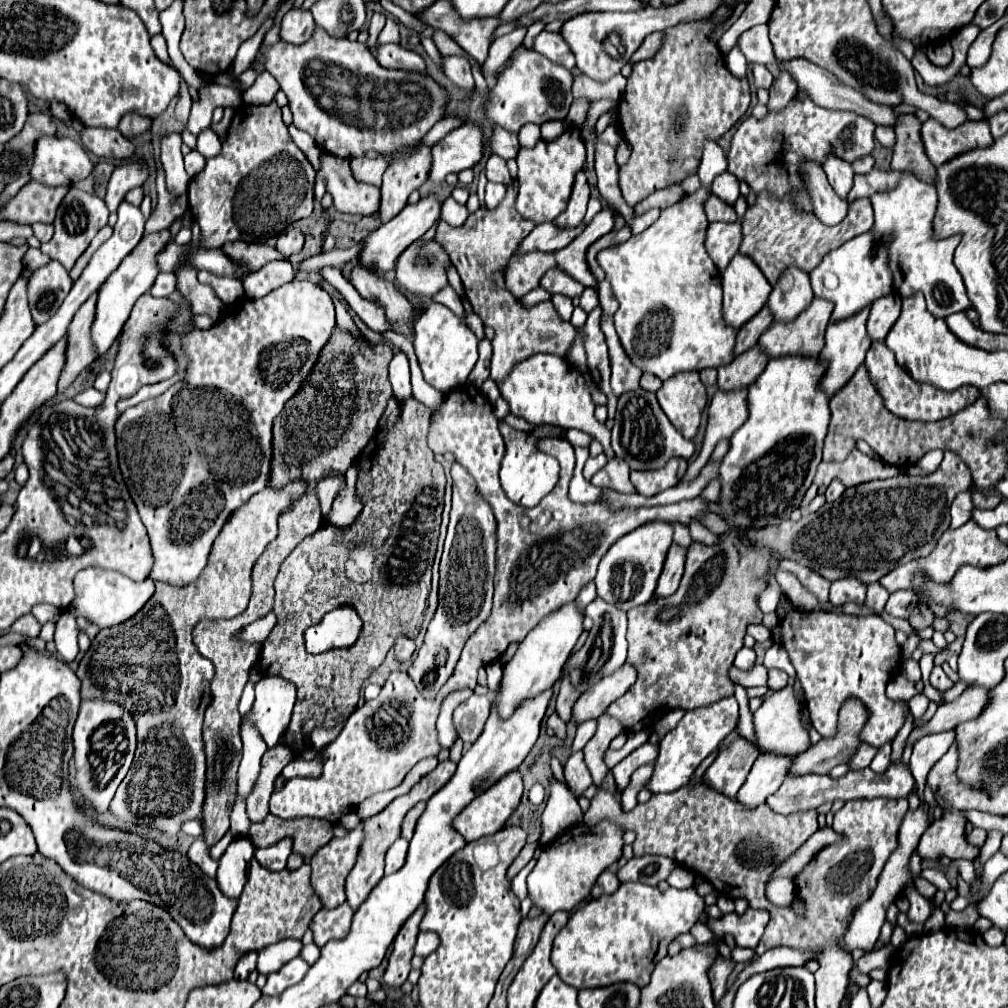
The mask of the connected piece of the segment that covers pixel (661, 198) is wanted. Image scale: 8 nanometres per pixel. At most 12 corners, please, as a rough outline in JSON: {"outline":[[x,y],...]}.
{"outline":[[679,185],[659,189],[635,205],[635,215],[665,209],[683,197]]}

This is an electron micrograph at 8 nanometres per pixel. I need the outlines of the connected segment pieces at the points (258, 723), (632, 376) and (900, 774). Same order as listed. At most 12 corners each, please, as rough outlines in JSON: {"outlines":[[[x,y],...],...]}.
{"outlines":[[[265,675],[243,723],[277,745],[294,708],[295,685]],[[611,317],[601,329],[611,357],[611,389],[621,393],[639,387],[639,367],[623,351]],[[903,761],[787,777],[767,797],[781,815],[835,799],[909,797],[917,783]]]}

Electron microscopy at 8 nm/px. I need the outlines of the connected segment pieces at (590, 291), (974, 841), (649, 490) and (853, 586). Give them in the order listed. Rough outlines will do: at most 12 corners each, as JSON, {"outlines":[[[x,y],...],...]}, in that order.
{"outlines":[[[585,287],[579,305],[589,313],[599,305],[597,291]],[[971,827],[966,840],[981,847],[985,843],[987,831]],[[671,459],[655,471],[631,471],[637,493],[651,497],[675,487],[687,469]],[[837,579],[831,585],[831,603],[865,601],[865,583]]]}

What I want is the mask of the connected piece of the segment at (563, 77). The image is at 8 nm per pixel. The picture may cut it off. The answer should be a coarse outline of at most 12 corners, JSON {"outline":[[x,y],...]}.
{"outline":[[519,45],[483,105],[513,133],[565,119],[571,71]]}

